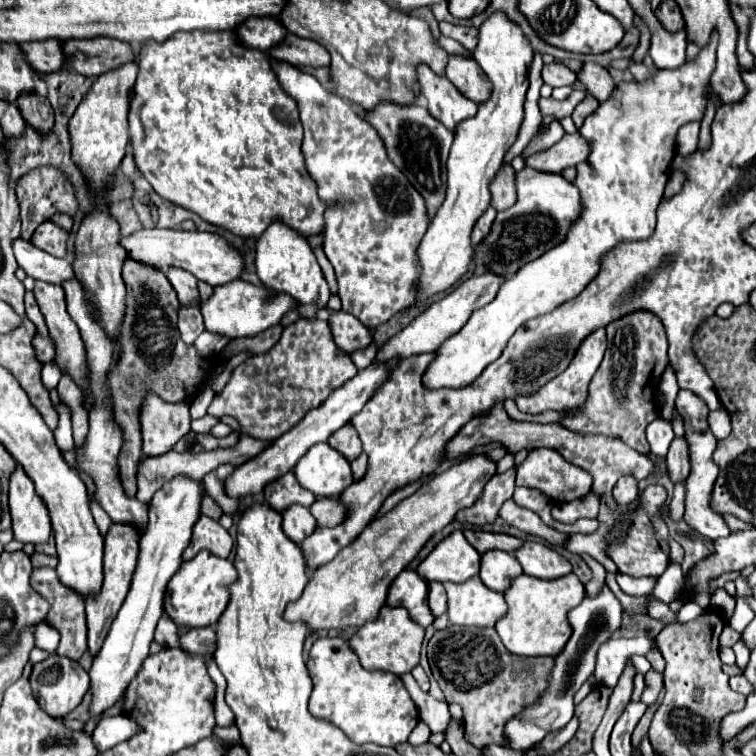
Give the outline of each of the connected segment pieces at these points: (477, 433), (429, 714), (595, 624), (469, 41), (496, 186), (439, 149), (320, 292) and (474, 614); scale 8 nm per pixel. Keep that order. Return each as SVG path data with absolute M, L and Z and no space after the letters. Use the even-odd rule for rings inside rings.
M502 402L494 404L494 408L490 408L484 416L474 416L458 432L458 436L454 436L454 440L450 442L450 456L448 458L466 454L474 446L488 444L488 442L502 442L510 452L518 452L522 448L540 448L540 446L554 448L554 450L562 452L562 456L566 456L566 460L578 464L594 478L590 492L594 492L598 498L604 498L606 506L610 510L616 510L616 512L618 512L618 502L612 496L612 488L618 482L618 478L624 474L632 474L634 478L646 478L652 472L652 462L648 460L648 456L632 450L626 442L618 440L618 436L604 436L604 434L586 436L586 434L568 430L562 424L538 424L538 422L512 420L506 414Z
M412 674L402 676L402 682L406 684L406 690L410 692L414 704L420 710L420 720L426 722L430 726L432 732L444 732L448 720L450 720L450 712L448 712L448 704L434 700L430 694L422 692L418 688L418 684L412 680Z
M608 586L602 588L602 592L596 598L586 596L586 602L582 602L578 608L574 608L568 614L568 620L574 628L574 636L568 640L566 648L562 650L562 656L556 658L556 666L552 670L552 680L550 688L540 696L536 704L526 708L520 716L512 718L506 724L506 738L512 748L522 748L528 750L530 746L542 742L542 738L570 722L574 716L574 694L580 690L580 686L586 682L586 678L594 672L594 662L596 662L596 652L598 648L610 638L610 634L620 626L620 600L612 594ZM598 616L602 616L602 622L598 622Z
M438 22L440 26L440 32L444 36L450 36L454 40L458 40L466 50L474 50L474 44L478 42L478 30L472 28L472 26L456 26L456 24L450 24L450 22Z
M510 164L500 166L494 180L490 182L490 192L492 192L492 206L498 212L506 210L506 208L510 208L510 204L514 204L514 200L516 200L514 168Z
M382 100L374 108L366 110L366 114L362 116L382 136L388 156L396 164L396 168L400 168L410 180L410 184L422 194L422 198L426 200L428 216L432 220L434 212L444 202L444 166L454 134L448 132L448 128L444 128L436 118L432 118L426 108L416 104L402 106L394 104L392 100Z
M274 220L256 240L256 270L260 280L270 292L286 292L300 302L300 314L304 318L314 318L318 308L324 308L330 298L330 288L324 280L324 274L316 262L316 256L306 240L282 220Z
M478 576L462 584L444 584L444 588L448 592L448 618L456 626L494 628L508 612L504 594L486 588Z

